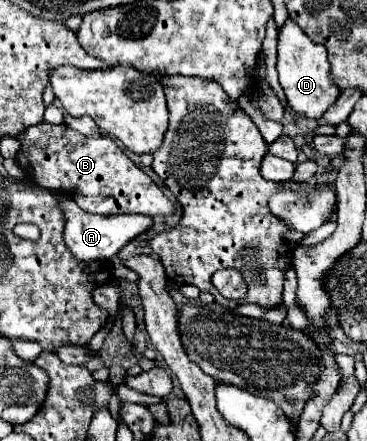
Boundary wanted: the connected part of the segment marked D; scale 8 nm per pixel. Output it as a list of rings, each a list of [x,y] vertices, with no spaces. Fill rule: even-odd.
[[[286,19],[286,23],[278,29],[278,73],[280,73],[280,85],[288,97],[288,105],[304,117],[320,119],[324,111],[338,99],[340,89],[330,81],[330,67],[326,59],[324,45],[316,45],[302,33],[302,29],[292,21]]]

